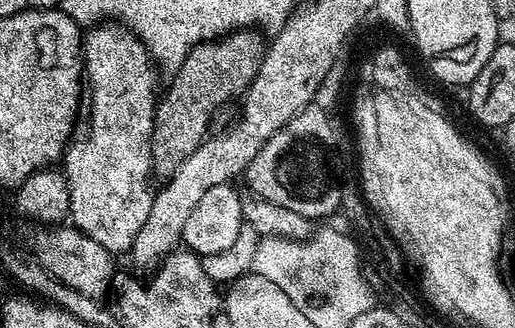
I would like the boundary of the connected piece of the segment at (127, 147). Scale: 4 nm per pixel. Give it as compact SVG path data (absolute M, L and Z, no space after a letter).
M121 24L95 25L85 35L82 57L88 106L90 102L90 123L86 126L86 138L75 137L64 155L64 173L70 185L68 218L75 230L96 240L96 244L104 244L104 248L118 256L121 250L130 250L140 228L144 228L144 220L148 220L148 211L152 208L155 195L155 191L150 190L150 141L156 107L154 89L158 86L159 71L141 40Z

